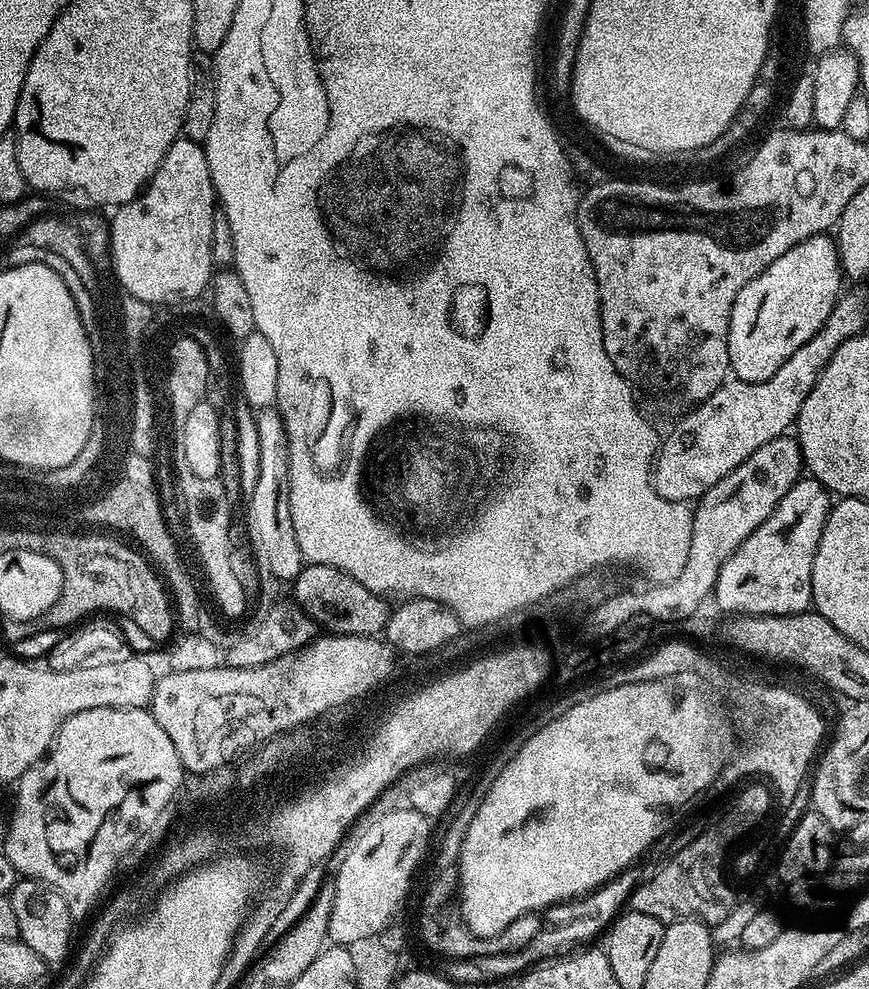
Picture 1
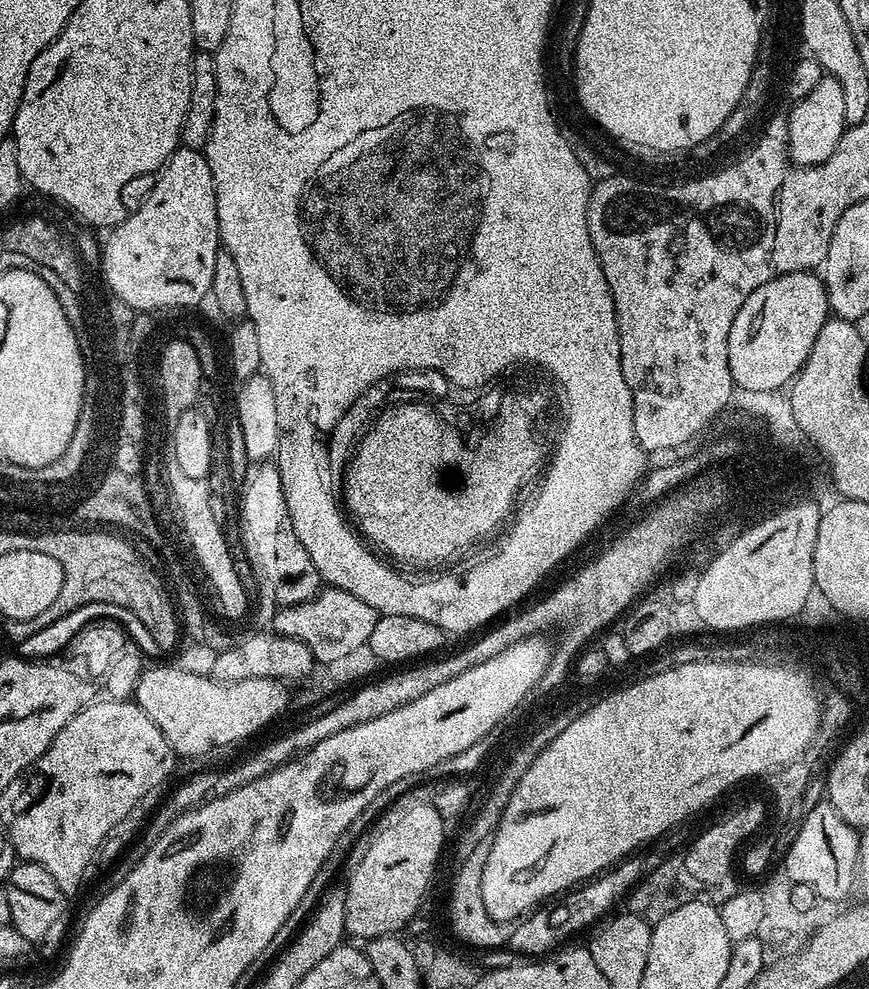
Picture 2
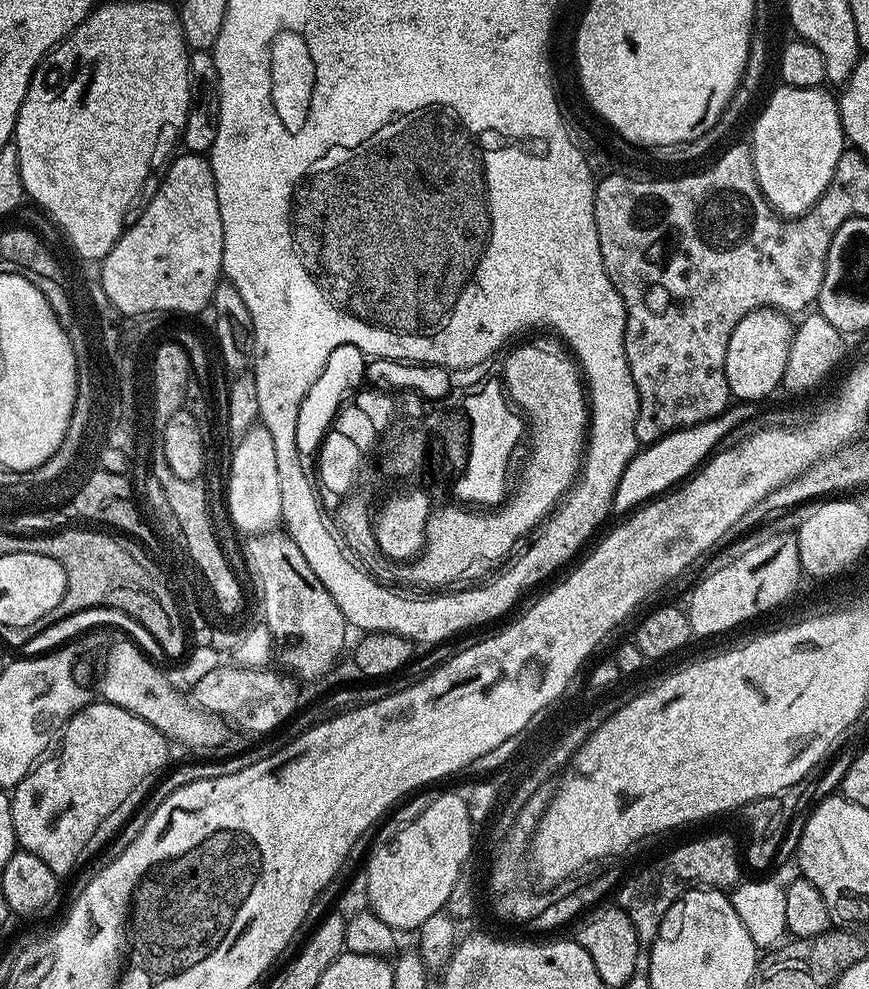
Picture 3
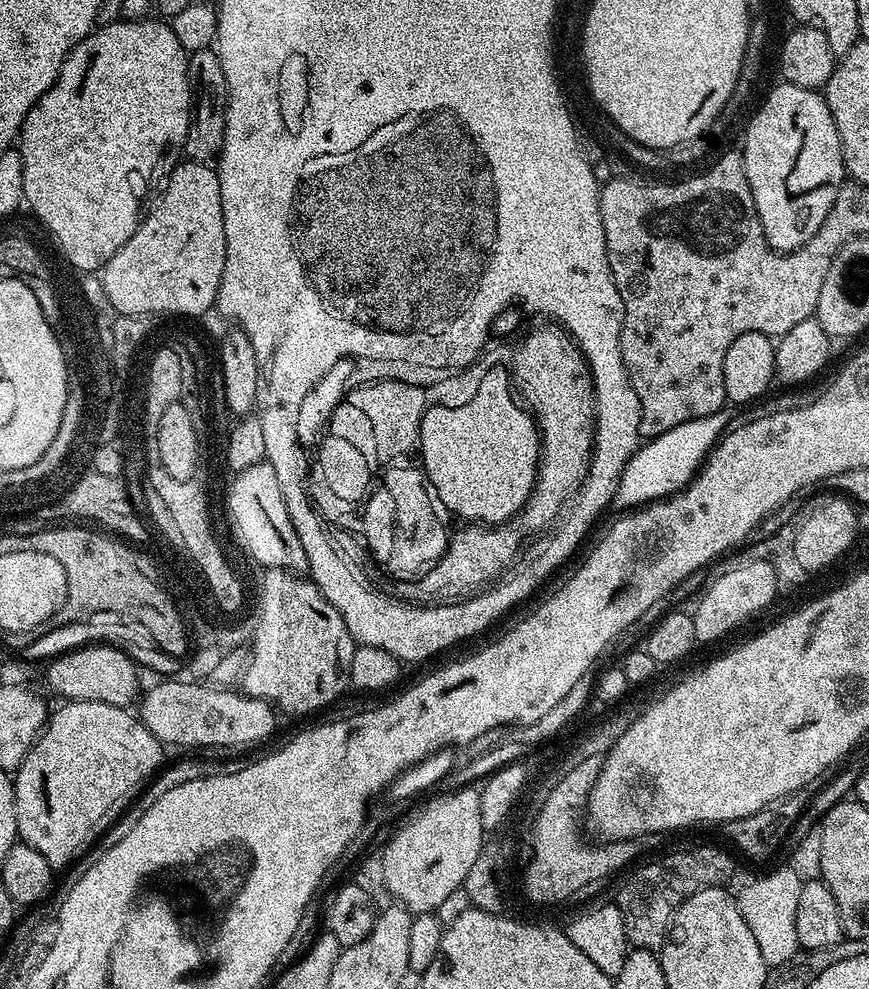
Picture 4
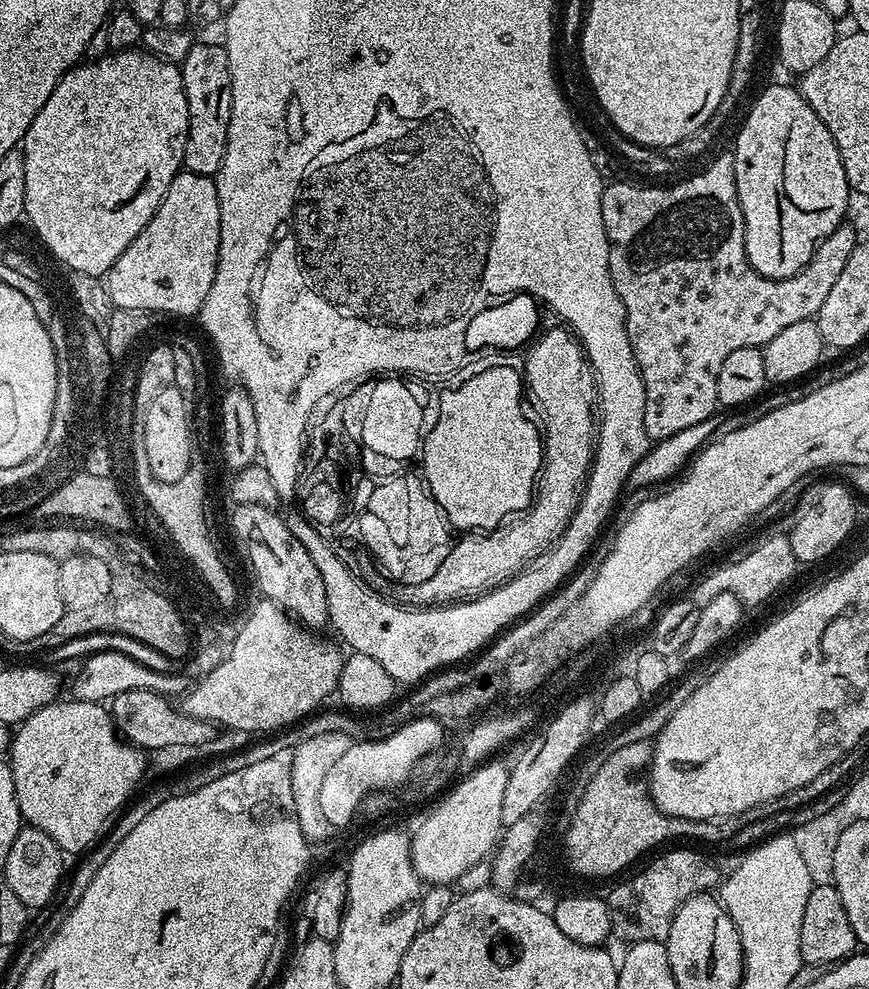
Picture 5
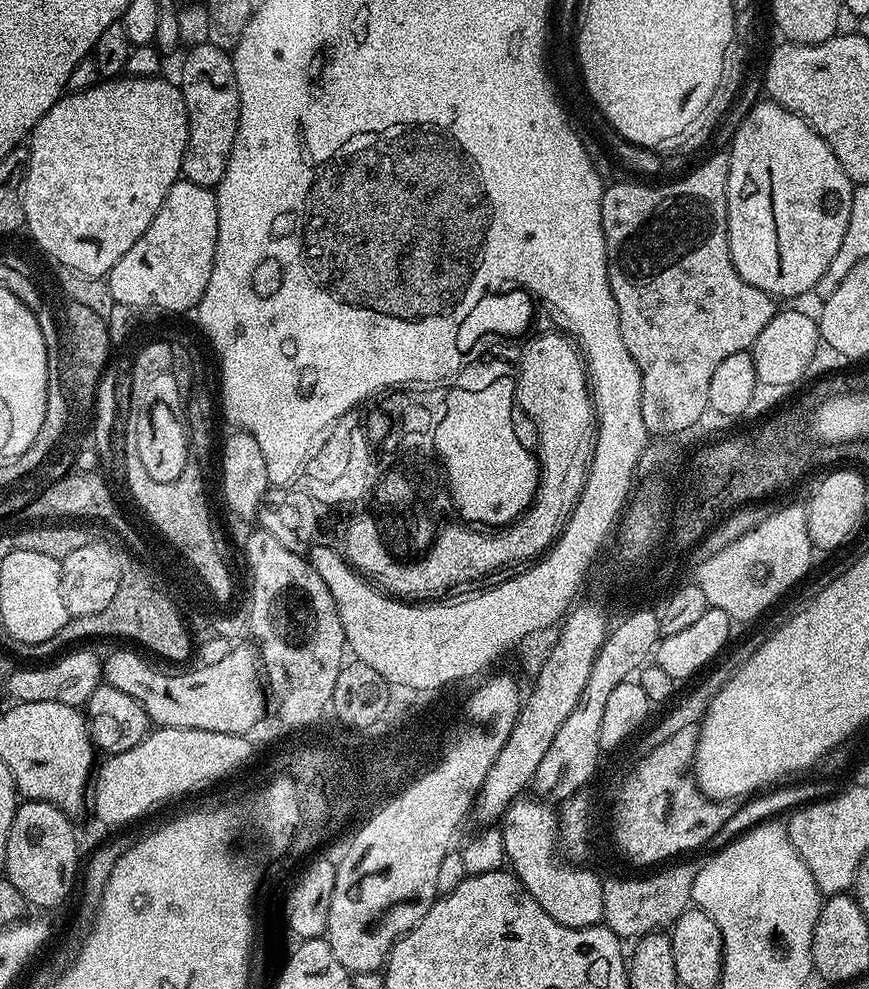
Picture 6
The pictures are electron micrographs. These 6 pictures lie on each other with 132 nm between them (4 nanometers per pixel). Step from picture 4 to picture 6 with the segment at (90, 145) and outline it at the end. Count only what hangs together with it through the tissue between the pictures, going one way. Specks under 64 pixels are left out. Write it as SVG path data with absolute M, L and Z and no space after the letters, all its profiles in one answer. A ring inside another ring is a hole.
M125 75L123 78L104 78L88 89L82 89L81 92L69 91L61 96L60 100L38 122L38 126L33 130L30 137L30 147L28 148L28 167L24 173L24 186L22 191L25 194L25 210L27 235L32 235L35 247L43 246L46 249L46 257L55 259L57 265L64 264L73 272L85 278L104 278L107 277L108 271L115 266L146 234L146 226L154 222L154 214L162 206L170 186L174 186L176 181L181 179L182 158L186 150L188 141L188 115L184 99L180 93L179 87L160 76L151 76L150 78L138 78L137 76Z

